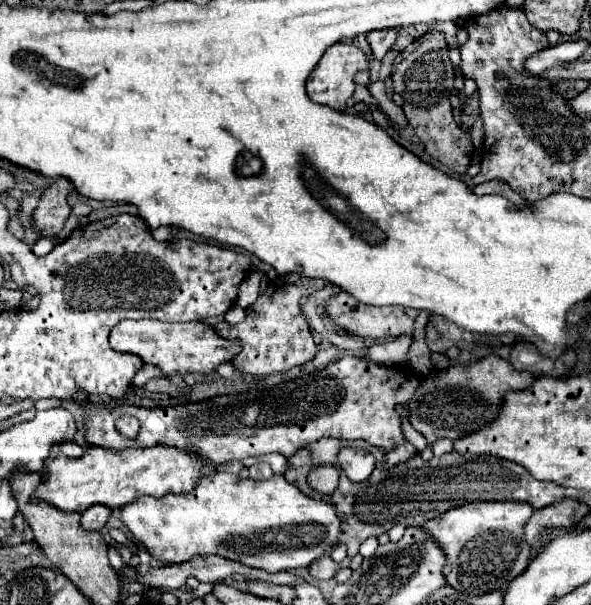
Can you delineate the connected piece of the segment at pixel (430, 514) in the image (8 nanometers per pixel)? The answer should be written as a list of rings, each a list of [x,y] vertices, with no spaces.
[[[369,447],[369,451],[377,459],[377,467],[367,481],[353,483],[347,475],[341,473],[339,485],[335,493],[327,499],[337,509],[341,521],[341,543],[347,545],[349,553],[341,563],[335,563],[329,555],[315,559],[307,569],[315,579],[333,579],[335,573],[343,567],[349,567],[349,561],[357,555],[359,545],[369,537],[379,537],[387,533],[393,525],[401,523],[405,527],[423,525],[429,519],[439,517],[441,513],[459,507],[471,501],[525,501],[533,509],[547,507],[565,497],[565,489],[553,483],[543,483],[531,477],[531,473],[505,459],[497,459],[491,455],[459,455],[457,451],[445,453],[441,457],[433,457],[423,461],[419,453],[415,453],[409,461],[397,467],[385,467],[383,449]]]

